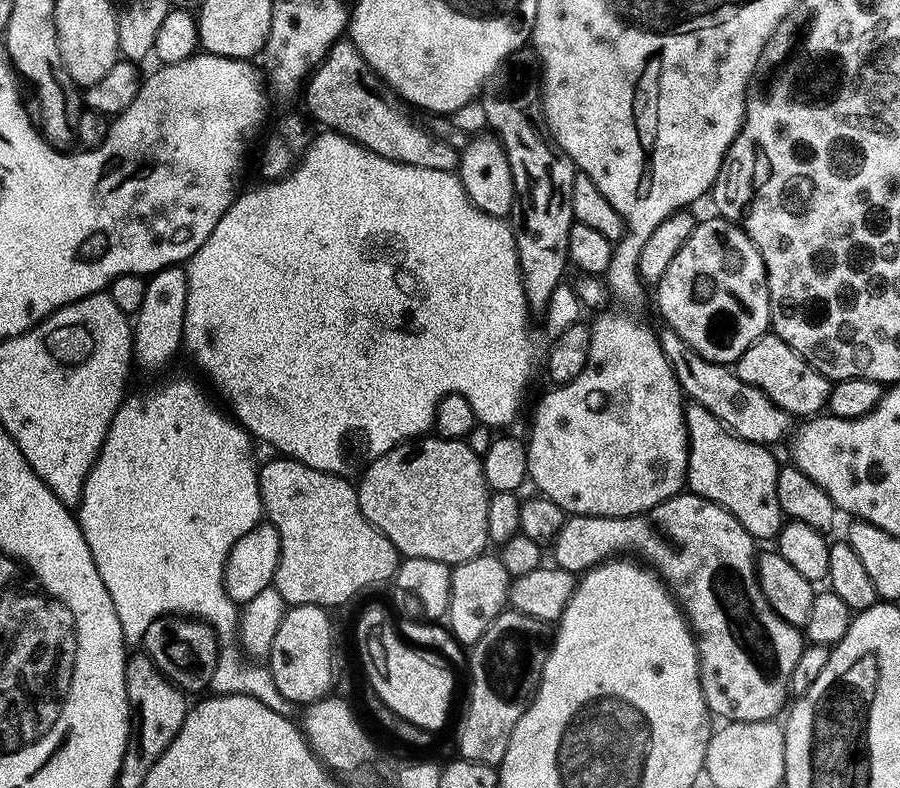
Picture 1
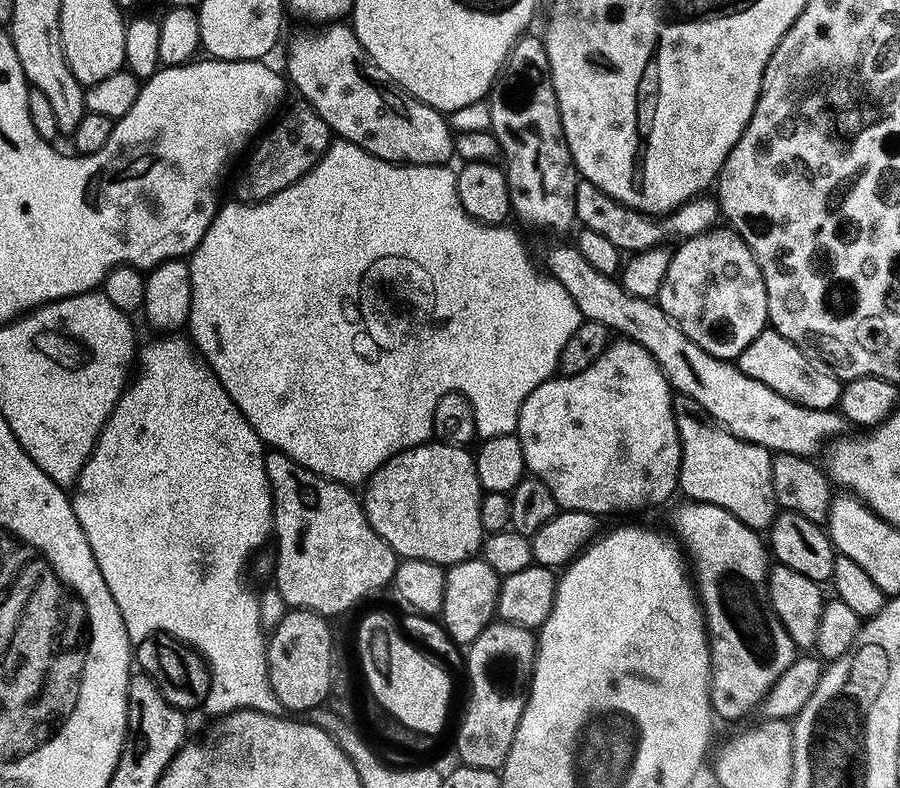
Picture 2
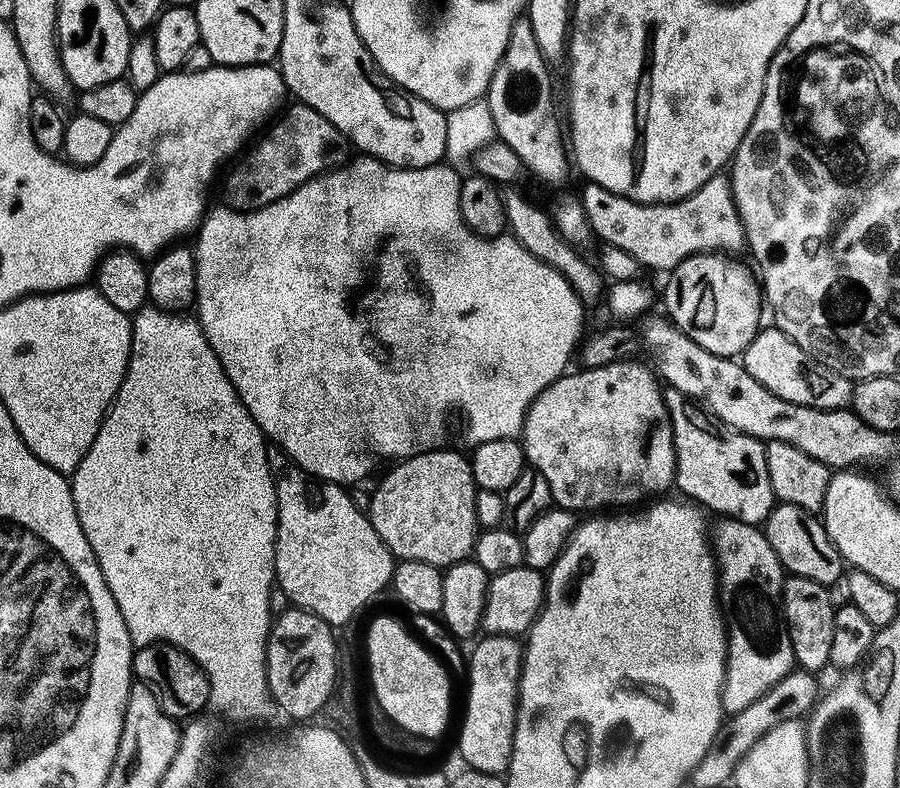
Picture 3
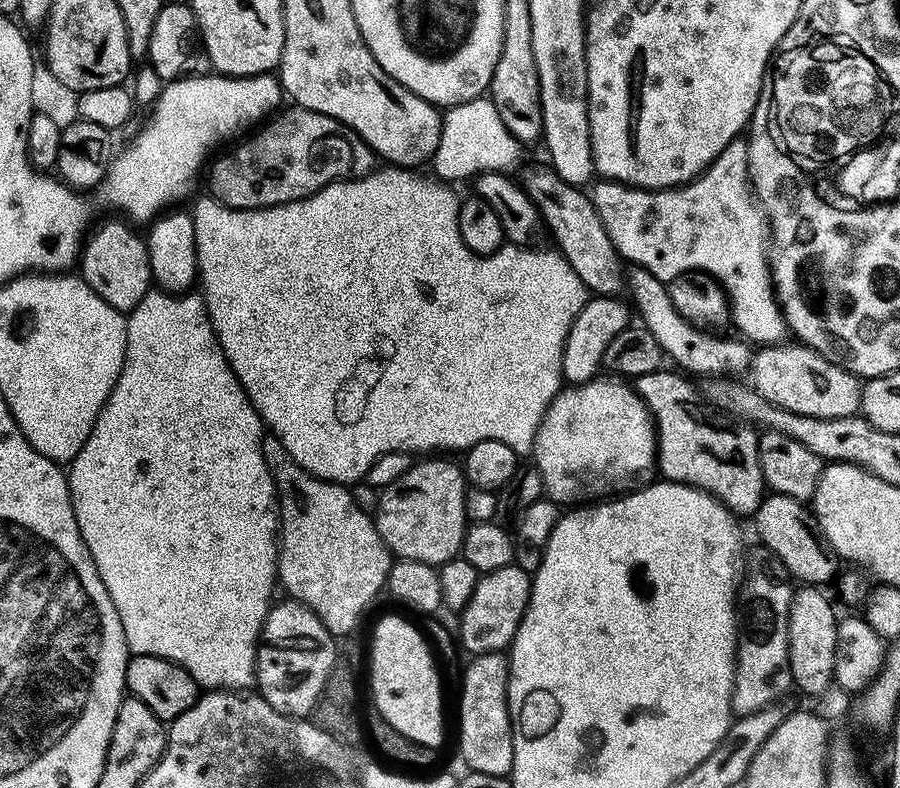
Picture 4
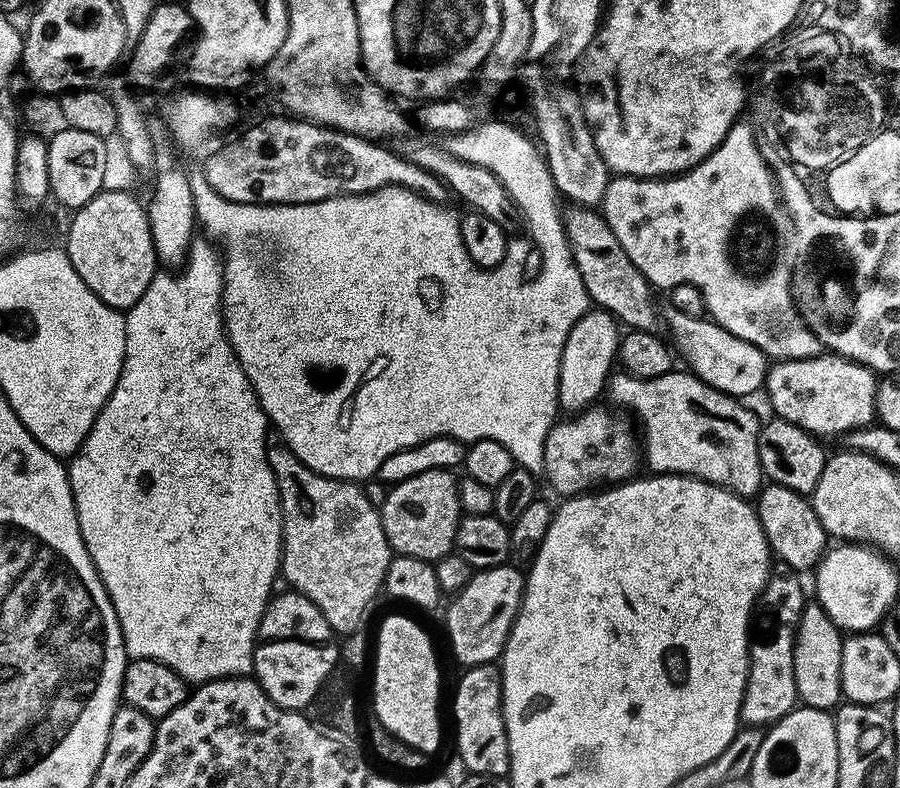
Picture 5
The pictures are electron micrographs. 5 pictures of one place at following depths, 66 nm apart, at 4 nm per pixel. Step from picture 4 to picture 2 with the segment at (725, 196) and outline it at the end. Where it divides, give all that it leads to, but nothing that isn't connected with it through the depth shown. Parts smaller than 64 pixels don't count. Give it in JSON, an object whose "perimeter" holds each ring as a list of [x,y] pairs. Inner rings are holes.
{"perimeter":[[[583,178],[576,181],[576,193],[574,194],[574,206],[576,207],[577,221],[584,228],[594,230],[594,234],[602,234],[606,242],[620,249],[624,254],[645,252],[651,248],[667,245],[667,240],[683,242],[689,237],[697,236],[708,231],[718,220],[718,205],[715,199],[697,198],[683,204],[675,212],[669,212],[659,218],[653,218],[643,212],[636,212],[627,208],[625,204],[618,204],[612,200],[598,186],[594,186]]]}

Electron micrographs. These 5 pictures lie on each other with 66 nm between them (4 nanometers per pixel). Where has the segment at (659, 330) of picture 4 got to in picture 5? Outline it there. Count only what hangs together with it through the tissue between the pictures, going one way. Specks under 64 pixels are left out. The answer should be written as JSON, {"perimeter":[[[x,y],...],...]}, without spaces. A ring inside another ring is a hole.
{"perimeter":[[[671,306],[663,309],[662,316],[668,319],[668,328],[684,355],[687,367],[693,375],[733,398],[745,398],[763,387],[770,364],[768,357],[760,348],[737,335],[730,334],[720,324],[703,315],[691,316]]]}

